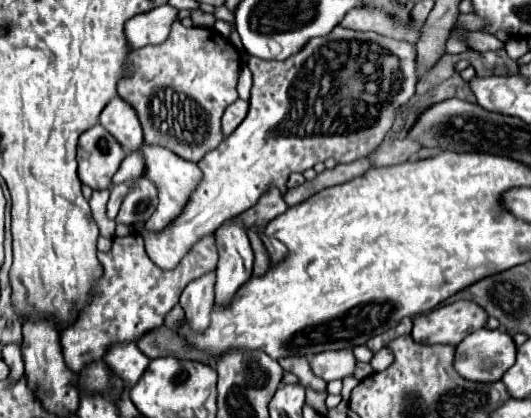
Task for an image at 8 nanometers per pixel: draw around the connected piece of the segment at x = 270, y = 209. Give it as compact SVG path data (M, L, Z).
M270 188L260 200L256 206L252 206L250 210L246 210L240 218L242 222L246 224L246 228L250 228L254 222L260 224L260 230L272 220L276 218L278 214L286 212L286 202L282 200L282 194L276 190L276 188Z

